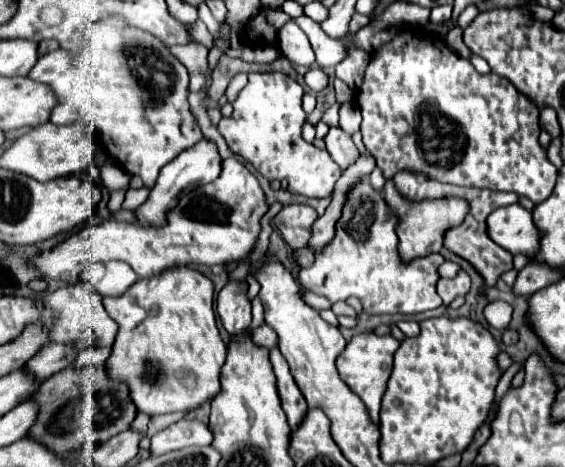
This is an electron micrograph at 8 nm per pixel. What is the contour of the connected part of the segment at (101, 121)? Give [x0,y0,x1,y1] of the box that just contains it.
[29,18,203,188]

